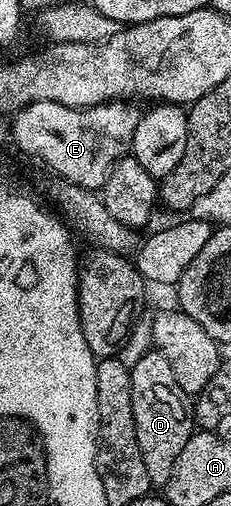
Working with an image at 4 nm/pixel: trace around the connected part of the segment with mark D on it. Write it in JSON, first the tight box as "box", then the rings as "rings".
{"box":[130,349,195,487],"rings":[[[150,349],[130,368],[130,373],[139,451],[143,454],[143,464],[147,466],[150,486],[164,487],[171,479],[171,471],[175,471],[175,459],[179,459],[180,452],[195,431],[191,405],[189,407],[188,396],[175,381],[171,363],[163,358],[161,352]]]}

